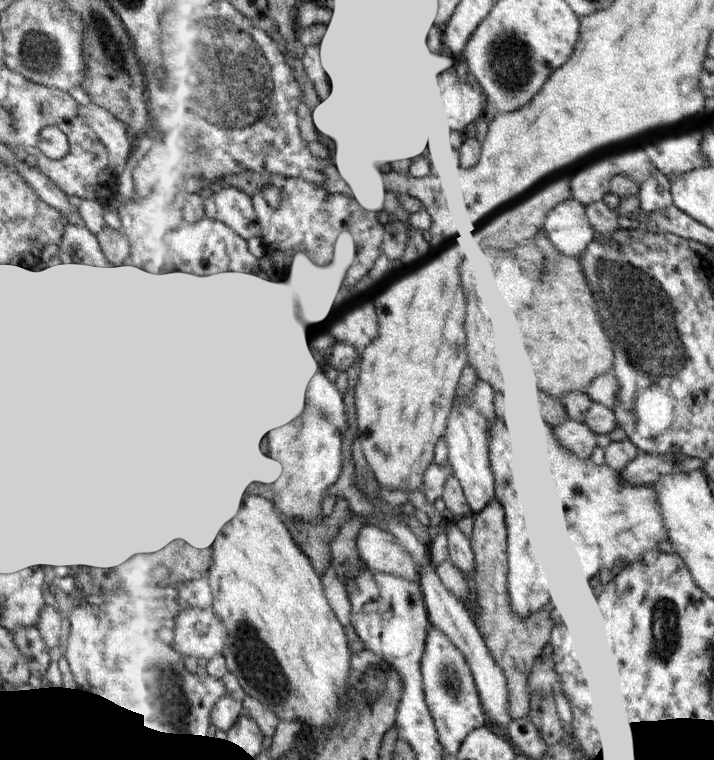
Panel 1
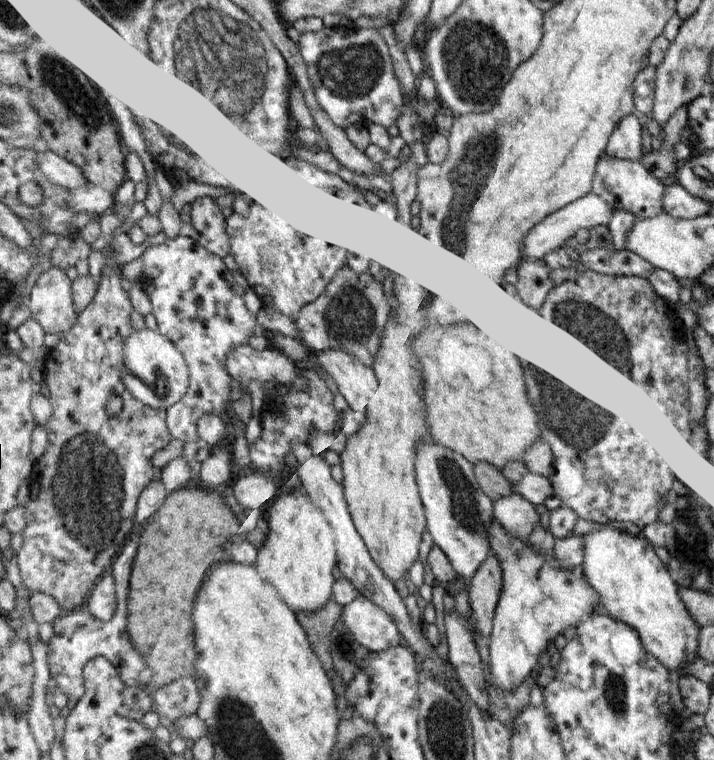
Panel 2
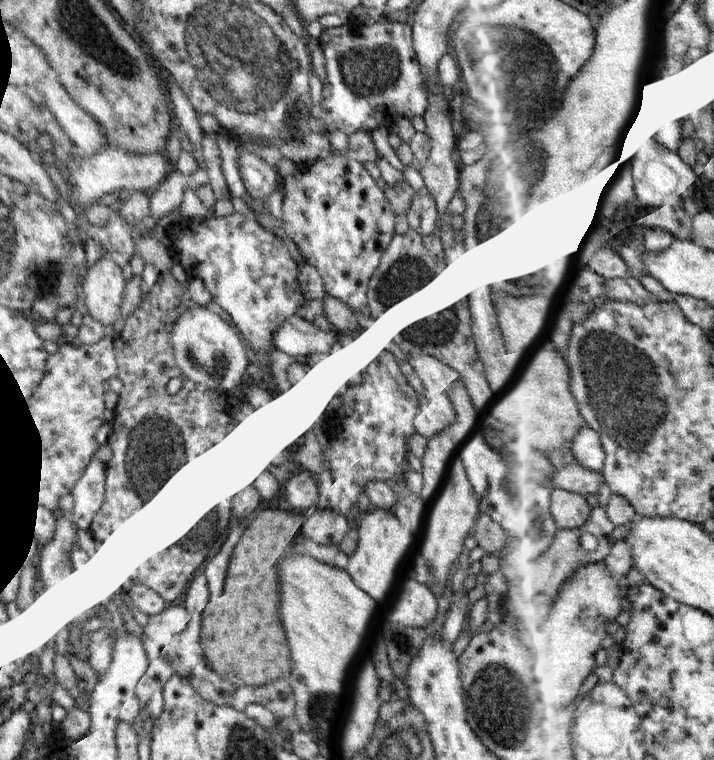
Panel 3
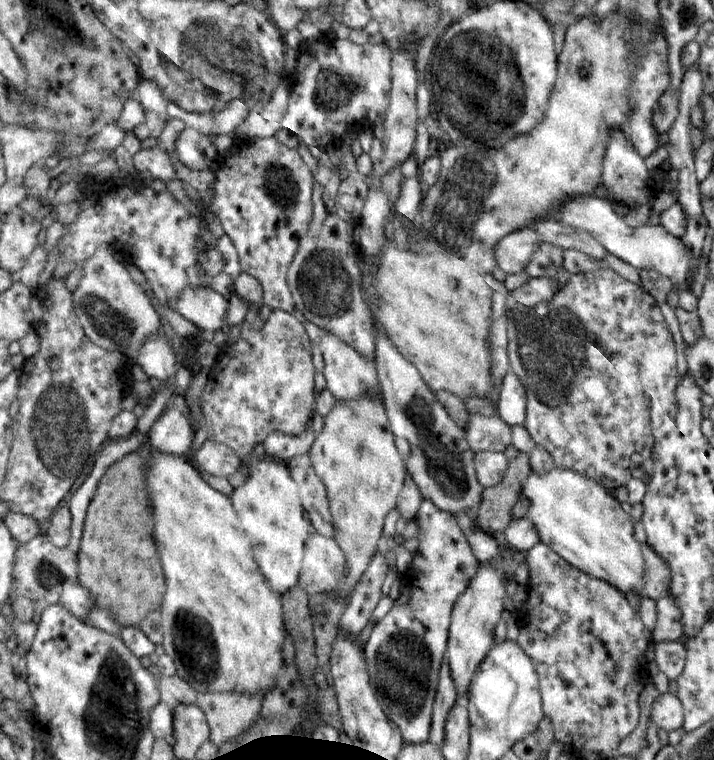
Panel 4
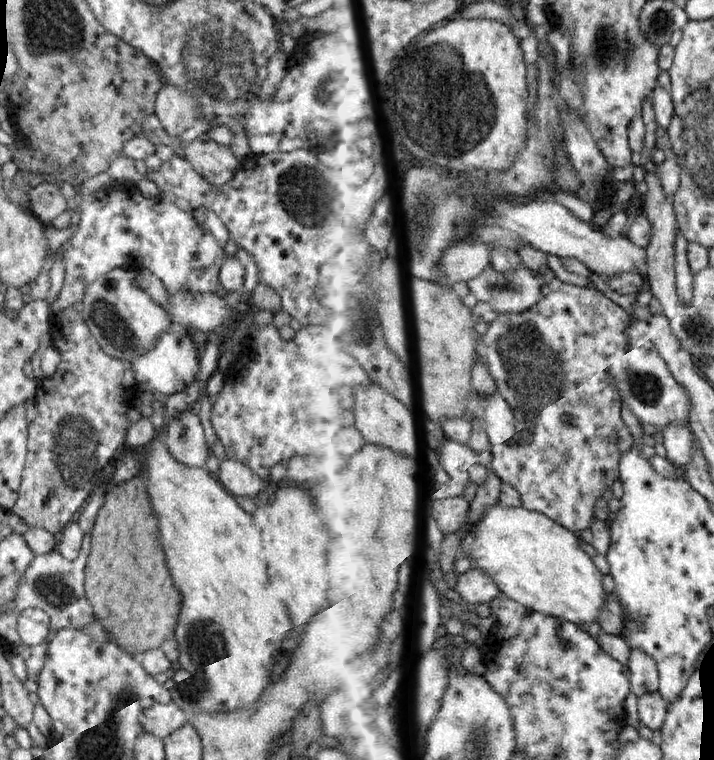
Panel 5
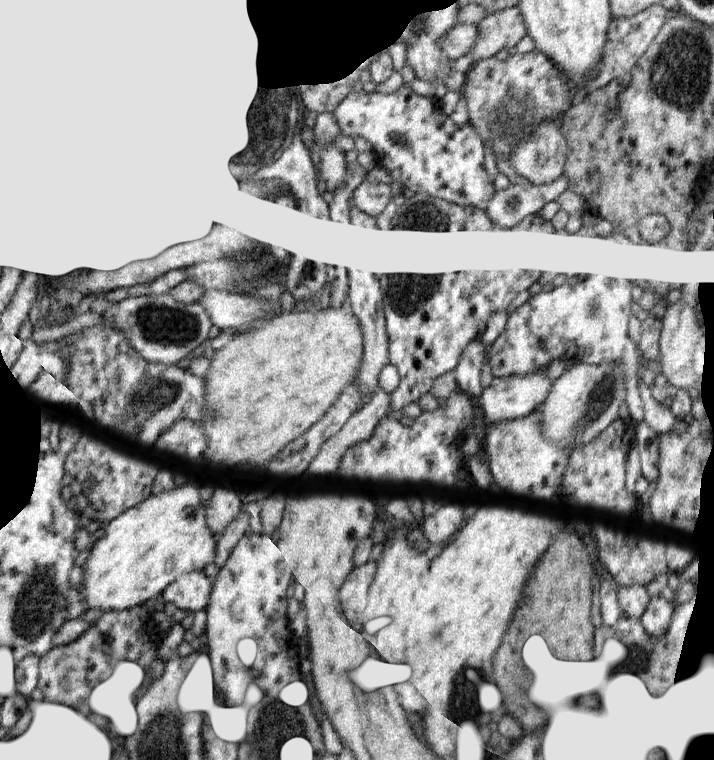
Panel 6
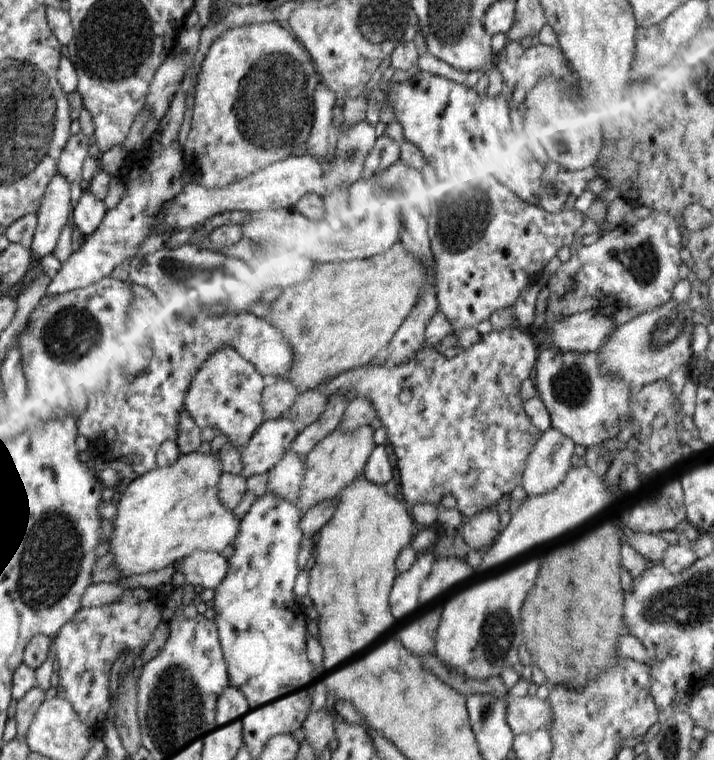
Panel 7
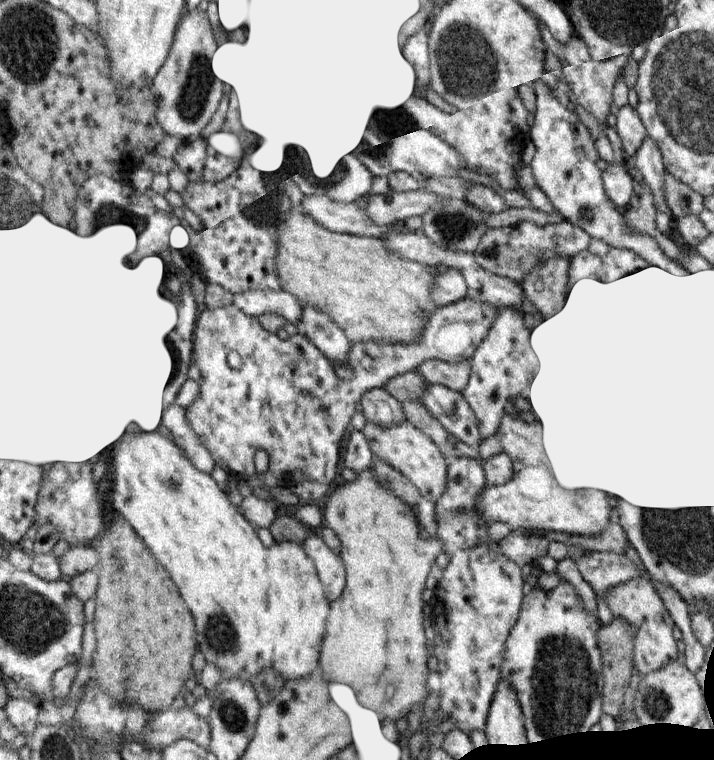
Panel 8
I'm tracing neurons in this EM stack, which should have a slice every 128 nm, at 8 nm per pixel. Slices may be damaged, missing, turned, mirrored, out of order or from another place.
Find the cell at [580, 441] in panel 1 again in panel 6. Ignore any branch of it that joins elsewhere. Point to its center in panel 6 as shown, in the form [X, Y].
[223, 508]

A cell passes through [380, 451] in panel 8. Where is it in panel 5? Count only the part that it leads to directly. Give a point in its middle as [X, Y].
[384, 422]

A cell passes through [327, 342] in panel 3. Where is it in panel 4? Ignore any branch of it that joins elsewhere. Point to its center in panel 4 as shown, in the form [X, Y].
[205, 307]

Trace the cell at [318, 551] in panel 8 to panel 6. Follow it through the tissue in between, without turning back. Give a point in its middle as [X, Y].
[353, 597]

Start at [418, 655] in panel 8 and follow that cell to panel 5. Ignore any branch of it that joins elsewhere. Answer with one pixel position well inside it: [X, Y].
[381, 499]

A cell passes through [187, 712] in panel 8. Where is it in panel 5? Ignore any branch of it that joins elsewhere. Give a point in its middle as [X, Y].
[160, 720]

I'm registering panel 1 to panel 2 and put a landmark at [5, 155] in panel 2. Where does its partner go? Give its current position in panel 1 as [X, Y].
[25, 97]

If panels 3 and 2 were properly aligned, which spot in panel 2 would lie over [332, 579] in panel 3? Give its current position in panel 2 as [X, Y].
[235, 573]

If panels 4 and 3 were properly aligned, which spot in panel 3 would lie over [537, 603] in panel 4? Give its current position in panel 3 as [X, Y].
[628, 634]

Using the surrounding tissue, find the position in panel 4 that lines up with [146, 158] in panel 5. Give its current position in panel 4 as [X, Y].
[123, 142]

